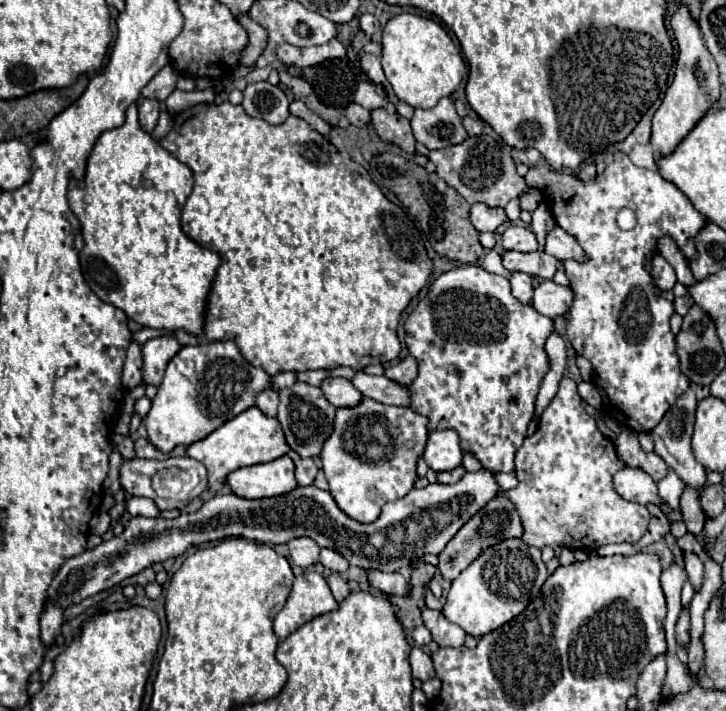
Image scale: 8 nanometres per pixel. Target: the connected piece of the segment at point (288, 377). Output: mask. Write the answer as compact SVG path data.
M282 372L282 374L278 374L278 376L272 378L272 384L274 384L276 390L282 390L286 386L292 386L294 382L296 382L296 374L294 372Z

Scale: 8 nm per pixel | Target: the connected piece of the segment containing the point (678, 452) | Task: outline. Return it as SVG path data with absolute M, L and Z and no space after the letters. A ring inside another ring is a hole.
M688 388L682 396L676 398L676 402L670 406L670 410L664 414L664 418L660 420L660 424L654 428L652 440L656 446L656 454L662 456L662 460L680 476L680 480L688 486L694 488L702 488L706 482L706 470L702 464L696 462L692 448L690 448L690 438L692 438L692 428L694 428L694 414L696 414L696 394L692 388Z

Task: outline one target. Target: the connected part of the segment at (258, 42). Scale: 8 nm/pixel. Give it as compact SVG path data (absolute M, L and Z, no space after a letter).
M238 14L238 22L248 30L248 36L250 36L248 46L246 46L244 52L242 52L240 64L244 64L244 66L252 66L252 64L258 60L258 56L262 54L262 50L266 48L268 32L266 32L258 22L254 22L248 14Z

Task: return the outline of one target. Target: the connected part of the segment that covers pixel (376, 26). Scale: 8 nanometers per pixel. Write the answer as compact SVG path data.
M362 14L359 17L359 26L362 32L365 32L366 36L370 38L373 34L382 30L382 27L378 19L370 14Z

